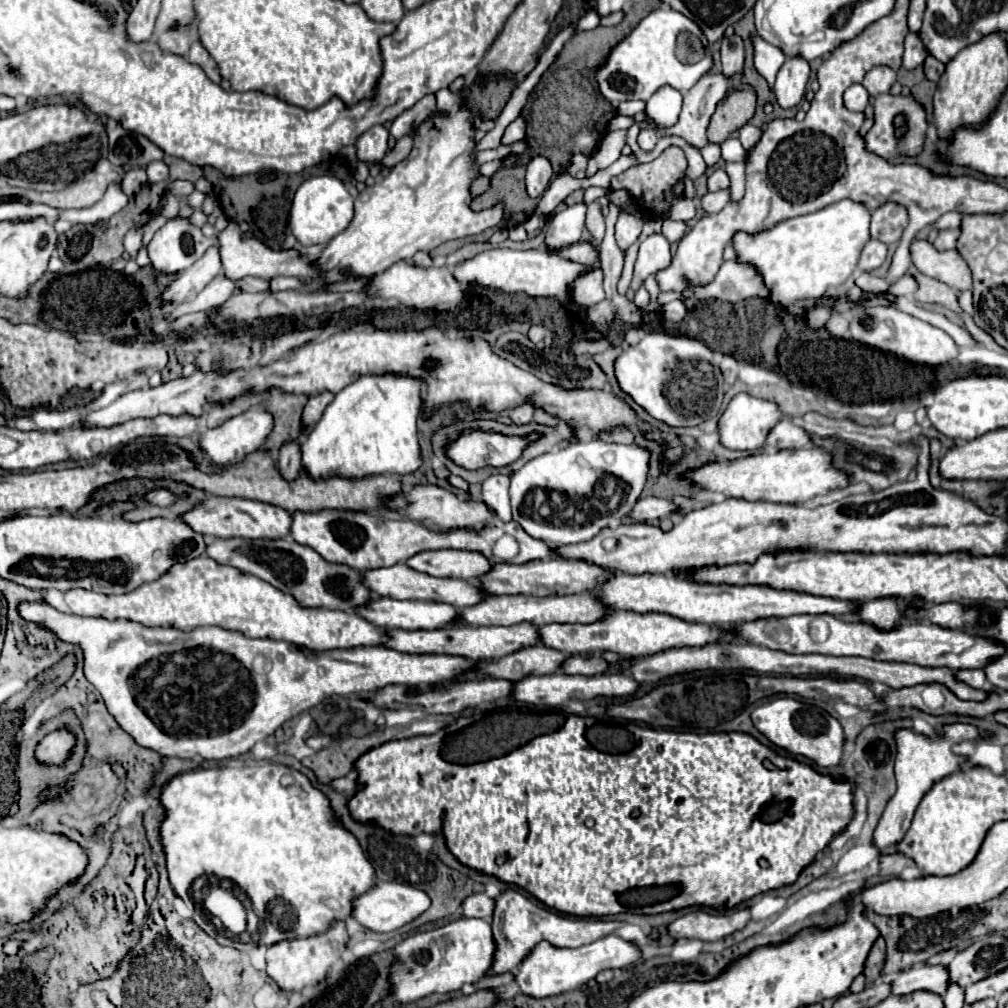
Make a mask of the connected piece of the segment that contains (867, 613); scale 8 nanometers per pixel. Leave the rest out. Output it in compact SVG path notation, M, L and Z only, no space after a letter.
M892 598L864 602L864 610L860 610L858 618L874 626L896 626L900 622L900 606L902 604L896 604Z

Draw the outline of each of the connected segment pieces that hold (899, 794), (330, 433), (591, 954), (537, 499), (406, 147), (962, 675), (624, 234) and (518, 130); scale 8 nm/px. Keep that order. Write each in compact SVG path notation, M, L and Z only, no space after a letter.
M950 724L944 726L944 732L938 732L936 738L926 738L914 730L898 730L896 732L896 746L898 746L898 756L896 756L896 782L898 782L898 790L894 794L894 798L888 802L876 830L872 836L874 846L880 852L888 852L892 850L908 832L910 824L912 824L912 816L918 808L918 804L922 802L924 794L932 788L932 784L936 784L938 780L950 776L960 762L966 762L964 756L958 756L952 752L952 744L962 742L962 740L978 740L980 732L972 726L972 724Z
M394 374L360 376L348 384L326 406L322 418L300 442L304 472L314 480L332 476L358 480L374 474L404 476L416 472L422 464L416 436L422 388L424 384L420 380Z
M616 934L604 936L592 944L578 946L578 948L554 948L548 942L540 942L528 958L518 966L516 970L516 982L522 988L524 994L536 996L536 998L546 998L554 994L562 994L568 990L576 990L596 978L598 972L602 970L616 970L616 968L626 968L628 964L640 960L640 948L634 942L628 942Z
M602 440L572 442L564 450L526 462L510 484L512 518L532 536L552 546L592 540L608 520L624 518L636 504L648 472L648 452Z
M409 135L400 138L400 140L396 140L394 148L388 150L388 154L380 160L382 168L392 168L394 164L398 164L398 162L406 159L412 150L412 145L413 138Z
M952 670L957 680L960 680L969 686L984 688L986 686L986 674L984 670Z
M620 212L620 218L616 222L616 244L622 252L626 252L642 234L642 222L628 212Z
M520 114L520 116L504 130L504 136L502 136L500 144L506 146L506 144L512 144L512 142L518 142L518 140L522 140L524 136L526 136L526 118L524 118L524 114Z

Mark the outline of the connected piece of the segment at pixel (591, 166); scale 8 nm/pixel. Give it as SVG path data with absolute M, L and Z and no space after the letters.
M626 130L608 132L604 142L600 142L600 146L596 148L596 154L592 154L592 158L588 160L586 176L592 176L594 172L604 170L610 164L614 164L620 158L620 154L622 154L624 144L626 144Z

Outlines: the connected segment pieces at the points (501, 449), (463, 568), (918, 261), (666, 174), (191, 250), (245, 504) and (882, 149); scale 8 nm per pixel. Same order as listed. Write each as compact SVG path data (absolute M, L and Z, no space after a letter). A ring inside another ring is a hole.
M472 430L460 434L456 442L448 444L448 456L458 466L464 466L468 470L480 466L508 466L534 440L538 440L538 434L520 438Z
M428 550L420 552L406 562L414 570L438 576L438 578L462 578L472 580L488 574L492 564L482 552L472 550Z
M914 240L910 246L912 264L926 276L946 282L958 290L972 288L972 272L966 260L956 250L938 252L928 240Z
M670 146L670 148L666 148L666 150L660 154L660 158L656 158L654 162L632 166L632 168L628 168L626 172L614 176L614 178L610 180L610 190L620 190L620 188L626 190L626 192L638 202L638 208L640 208L640 210L652 210L652 212L650 212L650 218L660 218L660 220L664 220L666 216L662 216L662 214L666 214L666 212L672 208L674 198L676 198L676 196L674 196L674 186L676 186L676 182L684 176L686 166L688 166L688 162L686 162L684 152L682 152L680 148L676 148L676 146Z
M188 218L168 220L148 244L148 256L152 268L160 276L176 276L192 266L214 244L206 238L198 226L192 226Z
M210 498L204 504L196 506L192 512L186 512L184 522L192 526L192 530L212 536L212 538L248 538L248 540L278 540L290 534L290 524L292 524L292 514L286 510L256 502L256 500L244 500L244 498Z
M880 94L880 96L876 96L876 102L874 102L874 126L864 136L866 150L880 156L880 158L884 158L884 160L892 160L896 156L918 156L922 152L926 130L928 130L926 110L912 96ZM896 116L904 116L904 120L906 120L908 130L906 130L906 134L902 138L898 138L896 132L894 132L894 118Z

